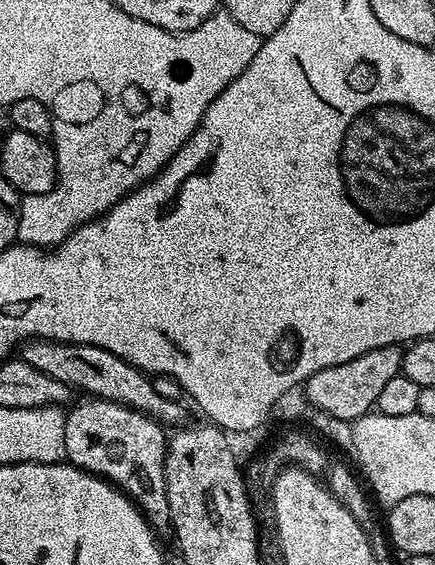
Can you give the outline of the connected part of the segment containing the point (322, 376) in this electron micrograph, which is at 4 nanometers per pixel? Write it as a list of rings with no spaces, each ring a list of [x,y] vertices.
[[[392,344],[376,348],[367,354],[359,354],[359,358],[351,358],[351,362],[327,366],[327,370],[319,370],[305,381],[305,397],[317,409],[325,410],[339,419],[352,422],[360,416],[368,416],[376,409],[379,393],[388,380],[401,375],[402,355],[402,349]]]

